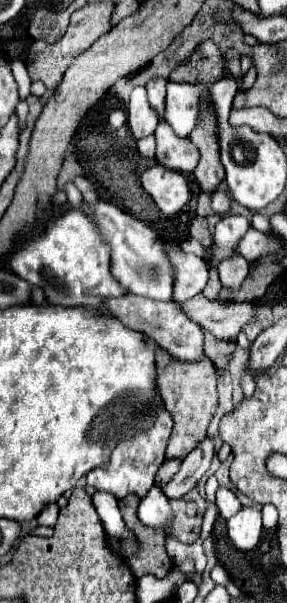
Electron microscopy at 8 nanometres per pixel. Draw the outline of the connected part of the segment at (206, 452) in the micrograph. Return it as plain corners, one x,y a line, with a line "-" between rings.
208,436
206,440
202,440
182,462
180,472
166,484
162,486
164,494
168,498
182,498
188,490
192,490
198,480
208,472
212,456
216,454
214,450
214,440

